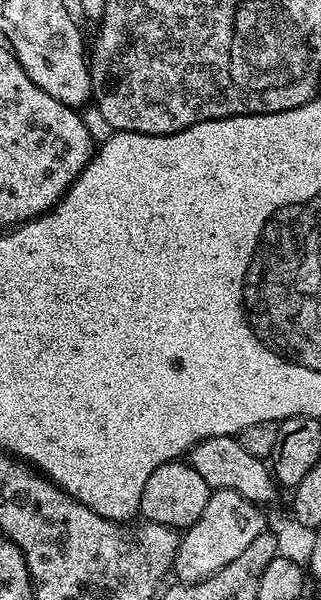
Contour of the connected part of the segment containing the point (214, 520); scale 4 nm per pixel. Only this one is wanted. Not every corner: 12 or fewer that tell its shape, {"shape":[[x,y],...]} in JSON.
{"shape":[[213,490],[183,531],[174,574],[201,582],[265,533],[266,514]]}

